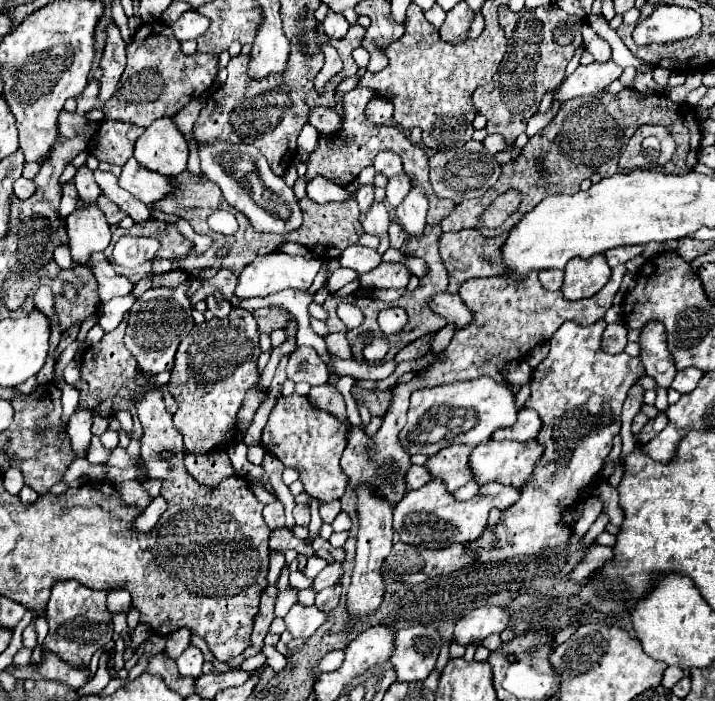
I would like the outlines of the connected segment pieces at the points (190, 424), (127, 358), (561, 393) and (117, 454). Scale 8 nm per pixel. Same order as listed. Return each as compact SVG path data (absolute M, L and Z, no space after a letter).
M233 309L225 319L211 319L195 325L181 341L167 387L179 403L173 421L183 435L189 453L203 455L221 445L229 445L235 439L237 411L247 389L259 383L259 353L257 323L245 309Z
M123 321L115 331L105 333L99 345L89 347L83 355L81 381L75 385L75 389L79 391L79 407L91 409L93 415L99 415L99 417L111 417L113 413L117 413L121 409L121 403L127 403L131 393L135 393L141 385L151 383L153 379L153 375L145 375L145 371L137 367L137 361L125 349L123 345L125 327L127 323Z
M603 319L597 321L597 323L593 323L593 325L585 325L585 327L579 325L577 321L567 321L567 323L563 323L563 325L557 329L557 333L549 339L551 351L549 351L549 355L533 369L533 377L531 377L531 397L529 397L527 403L525 403L527 407L535 409L535 411L539 413L541 421L543 421L543 429L541 429L537 441L539 441L541 445L545 445L545 453L543 453L545 465L537 465L537 467L535 467L533 477L531 477L529 483L521 489L521 499L519 499L513 507L509 507L509 509L503 513L503 517L501 517L497 529L495 529L495 531L485 529L485 535L481 535L477 541L473 541L473 545L479 547L479 559L511 559L511 557L515 557L515 555L519 555L519 553L539 553L539 551L545 549L545 547L555 547L555 545L559 545L559 543L567 543L567 539L569 539L569 535L571 535L571 529L561 523L563 511L565 511L565 507L575 505L579 493L581 493L585 487L589 487L589 483L593 483L593 481L597 479L599 471L603 469L605 457L609 455L609 451L611 451L611 447L613 447L611 441L613 441L613 437L621 431L621 407L623 407L623 401L625 401L625 397L627 397L627 391L639 381L639 377L645 375L645 367L641 367L641 359L639 359L639 357L629 357L627 353L609 355L609 353L605 353L605 351L601 349L601 335L603 335L605 327L607 327L607 323L605 323Z
M117 447L111 451L111 457L107 461L109 467L131 467L131 465L143 465L143 457L129 457L125 449Z

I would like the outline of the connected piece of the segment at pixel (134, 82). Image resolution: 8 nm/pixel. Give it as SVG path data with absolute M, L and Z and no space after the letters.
M157 21L157 35L151 25L143 25L135 33L131 45L127 45L127 67L113 99L99 101L99 83L89 81L85 91L77 97L75 113L85 115L91 109L105 109L105 115L111 119L121 119L141 127L149 127L155 119L173 117L191 99L207 91L213 85L213 79L217 77L217 63L219 59L215 55L181 53L179 41L173 37L173 31L161 21Z

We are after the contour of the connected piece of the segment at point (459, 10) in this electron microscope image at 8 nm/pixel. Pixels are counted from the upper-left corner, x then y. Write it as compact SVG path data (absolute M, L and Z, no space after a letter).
M457 3L451 11L447 11L447 19L441 27L441 39L447 43L463 43L467 39L467 31L469 25L473 21L473 11L469 9L469 5Z

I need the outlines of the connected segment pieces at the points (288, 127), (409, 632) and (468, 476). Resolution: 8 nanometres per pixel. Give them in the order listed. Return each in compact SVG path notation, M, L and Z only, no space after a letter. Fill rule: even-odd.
M351 25L343 39L329 39L323 33L305 33L301 37L291 39L291 53L289 63L281 75L267 75L265 79L253 79L249 75L249 55L231 57L227 71L227 83L213 91L205 107L201 109L193 133L199 143L215 143L215 141L231 141L231 143L251 143L255 145L271 165L275 175L283 175L285 169L293 163L293 155L297 153L297 137L301 127L309 121L309 111L319 107L335 107L341 97L335 93L335 85L341 83L345 77L353 75L359 67L351 57L351 51L361 45L365 29L361 25ZM317 41L329 41L337 47L343 59L343 71L339 77L329 83L323 95L317 95L313 89L315 73L323 67L323 53L317 47Z
M417 625L397 631L391 665L397 671L397 681L425 681L435 669L441 647L439 633L429 625Z
M449 445L427 459L427 469L431 475L445 479L449 491L457 491L473 479L473 471L469 467L471 451L473 447L469 445Z

